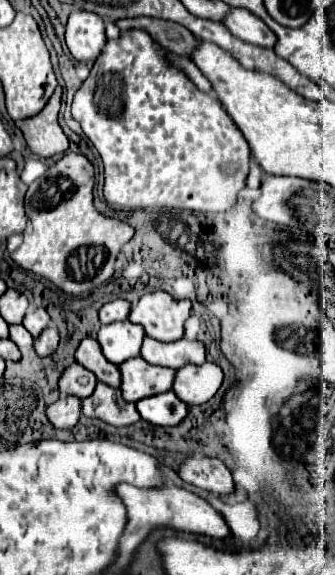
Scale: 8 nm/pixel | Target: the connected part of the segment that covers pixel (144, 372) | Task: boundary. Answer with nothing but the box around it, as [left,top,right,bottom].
[119,357,175,401]

